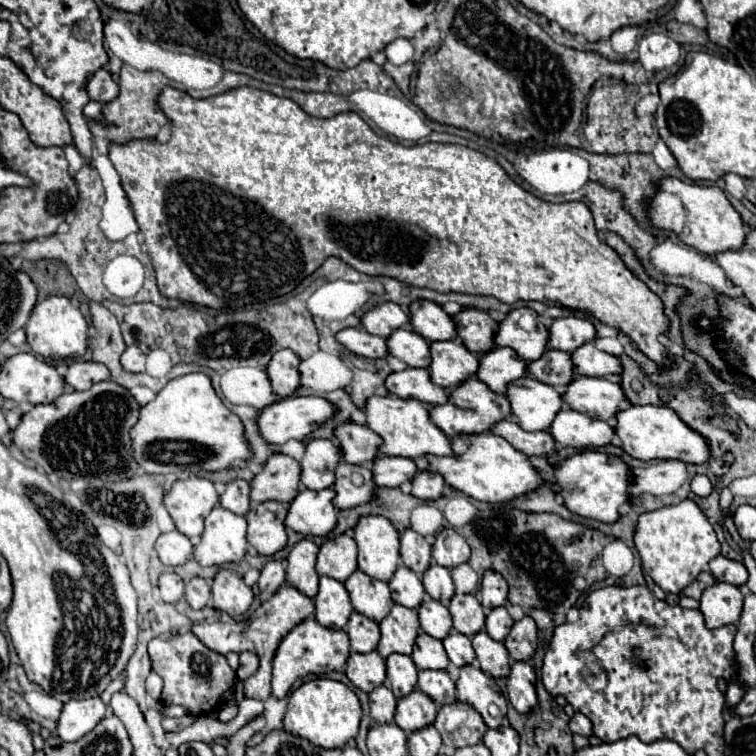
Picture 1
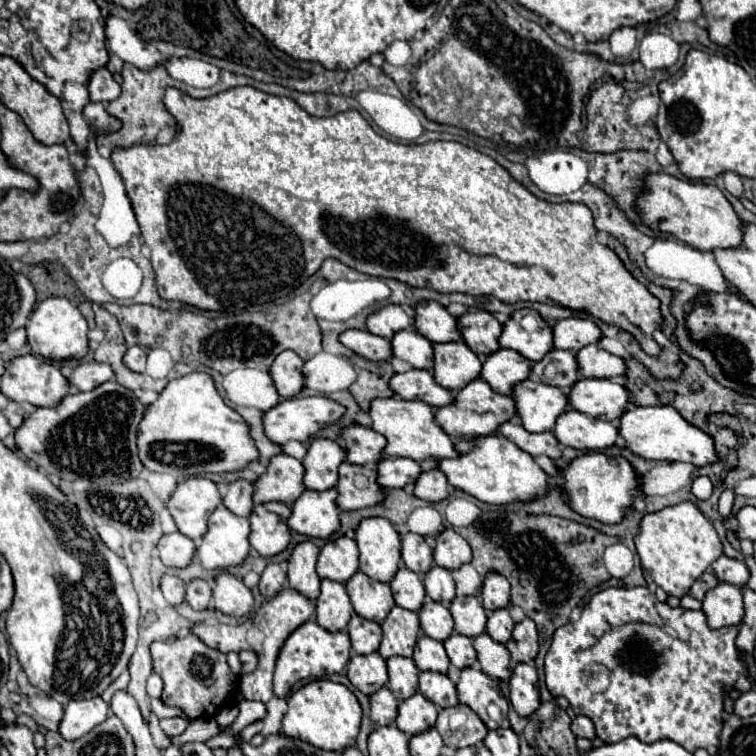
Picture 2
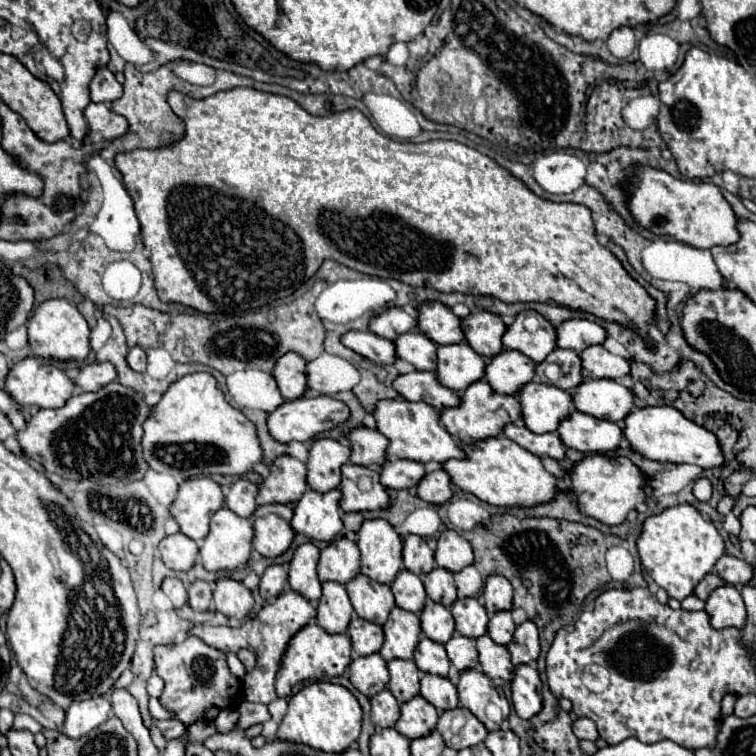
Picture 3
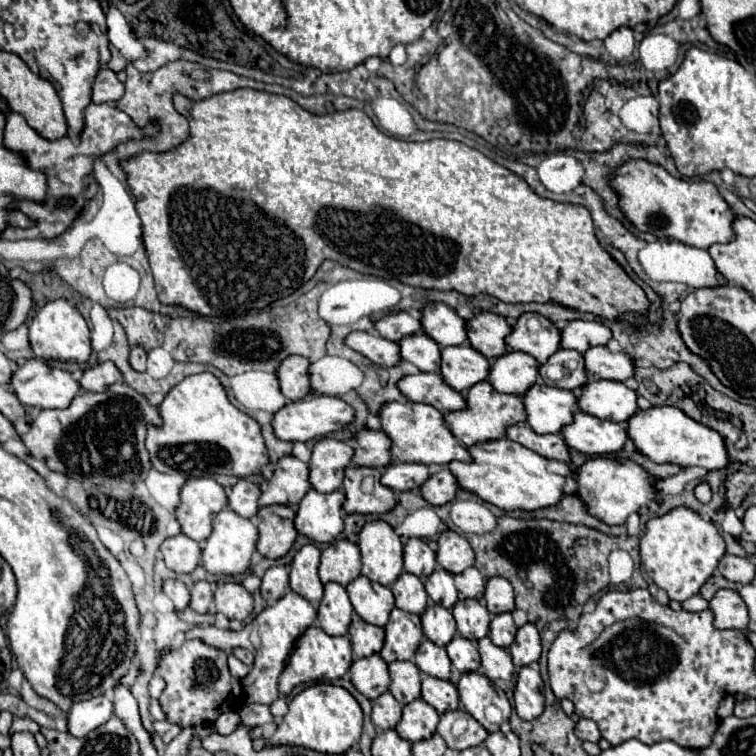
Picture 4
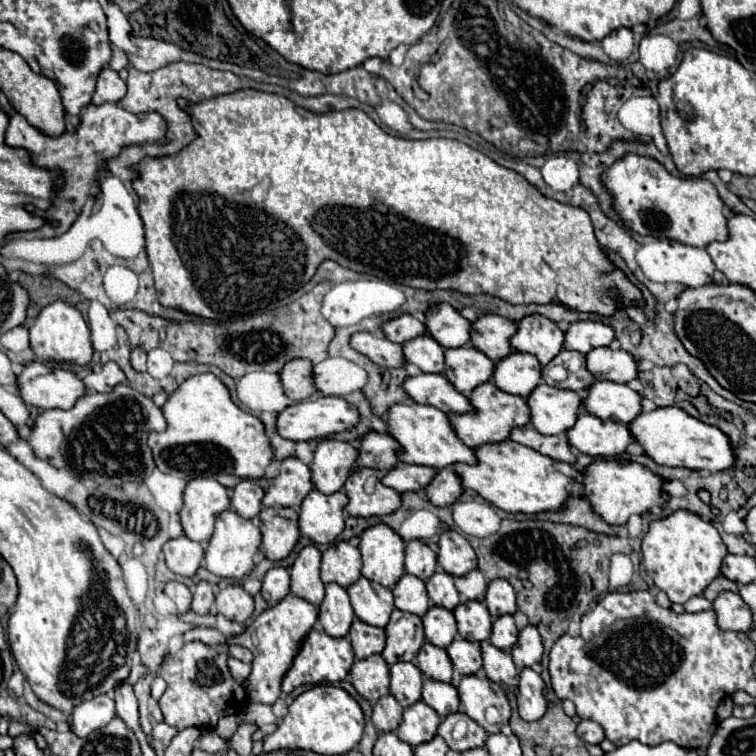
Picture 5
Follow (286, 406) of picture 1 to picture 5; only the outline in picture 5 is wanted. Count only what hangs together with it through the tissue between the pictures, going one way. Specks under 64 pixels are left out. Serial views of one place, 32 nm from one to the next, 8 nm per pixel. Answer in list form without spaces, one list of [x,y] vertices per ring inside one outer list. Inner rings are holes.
[[[314,396],[314,398],[308,398],[308,400],[302,400],[298,404],[292,404],[288,406],[286,410],[282,410],[278,414],[278,430],[284,438],[290,438],[290,440],[324,440],[332,434],[338,434],[338,432],[344,432],[344,430],[350,430],[358,424],[360,420],[360,414],[358,414],[358,408],[350,402],[346,402],[344,398],[338,398],[338,396]]]

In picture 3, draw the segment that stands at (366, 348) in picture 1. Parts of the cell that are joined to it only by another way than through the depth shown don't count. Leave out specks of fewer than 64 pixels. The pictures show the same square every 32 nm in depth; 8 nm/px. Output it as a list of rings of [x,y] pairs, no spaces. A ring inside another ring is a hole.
[[[350,330],[348,334],[342,336],[342,344],[352,348],[354,352],[358,352],[360,356],[388,366],[394,364],[396,356],[396,346],[392,340],[384,340],[382,336],[374,334],[374,332],[358,332],[358,330]]]

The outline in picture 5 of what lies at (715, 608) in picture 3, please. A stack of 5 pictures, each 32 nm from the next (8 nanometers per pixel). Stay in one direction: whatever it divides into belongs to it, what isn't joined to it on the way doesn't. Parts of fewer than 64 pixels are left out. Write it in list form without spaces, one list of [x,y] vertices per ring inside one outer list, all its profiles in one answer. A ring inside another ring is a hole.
[[[722,592],[714,600],[714,610],[718,614],[718,626],[722,630],[734,630],[734,632],[754,630],[752,612],[746,606],[746,602],[740,598],[740,594]]]

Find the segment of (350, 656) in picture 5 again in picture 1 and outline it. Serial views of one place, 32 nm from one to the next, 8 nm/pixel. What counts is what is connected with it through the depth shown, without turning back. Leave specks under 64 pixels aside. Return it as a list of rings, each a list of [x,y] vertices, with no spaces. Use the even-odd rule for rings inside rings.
[[[314,618],[304,620],[298,624],[278,646],[276,662],[274,662],[274,674],[272,674],[272,696],[286,698],[292,684],[298,678],[304,678],[308,674],[322,676],[326,672],[340,672],[350,656],[350,642],[348,634],[344,630],[330,630],[320,626]]]

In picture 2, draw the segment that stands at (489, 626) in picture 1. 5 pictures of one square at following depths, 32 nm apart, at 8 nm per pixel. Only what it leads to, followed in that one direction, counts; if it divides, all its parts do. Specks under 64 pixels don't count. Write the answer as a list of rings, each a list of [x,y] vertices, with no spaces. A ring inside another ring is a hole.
[[[506,608],[502,610],[496,610],[490,614],[488,618],[488,626],[486,626],[486,632],[488,636],[494,640],[494,642],[500,642],[500,644],[506,644],[512,636],[512,628],[514,628],[514,620],[510,616],[510,612]]]

